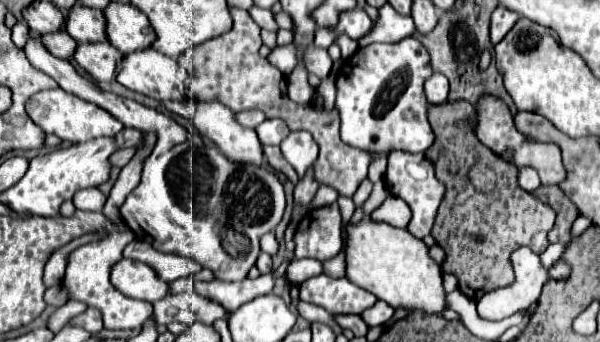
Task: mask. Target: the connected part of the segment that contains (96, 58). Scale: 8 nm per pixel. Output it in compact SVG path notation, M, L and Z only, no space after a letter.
M83 42L77 44L77 50L73 54L75 62L85 68L95 80L111 82L115 80L117 60L123 56L119 50L115 50L109 42Z

